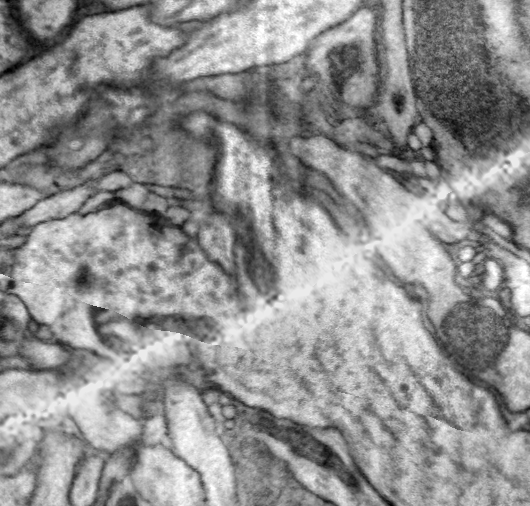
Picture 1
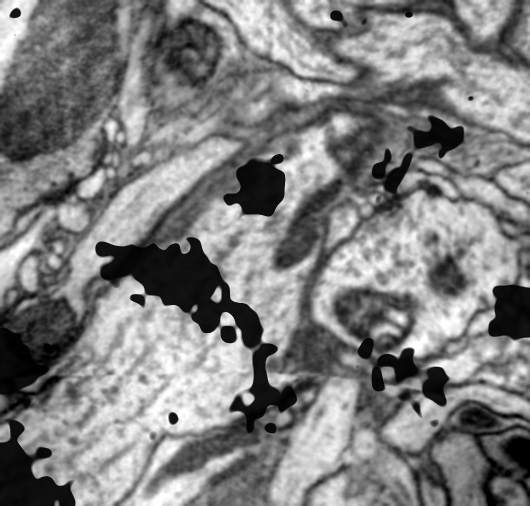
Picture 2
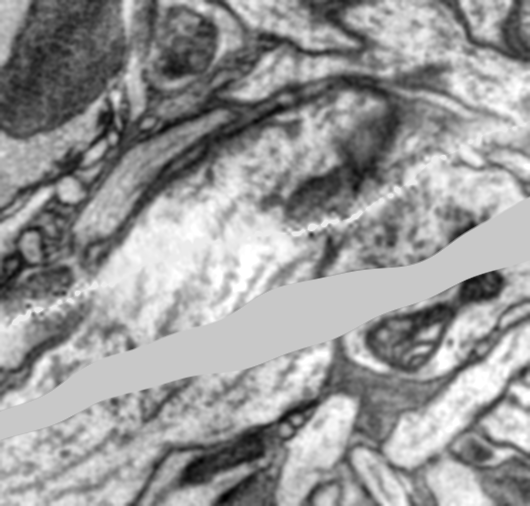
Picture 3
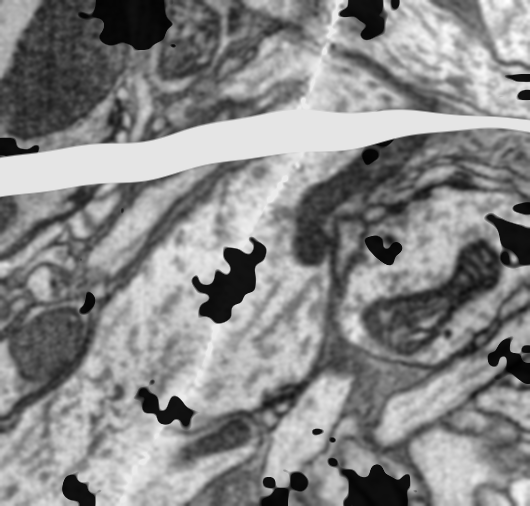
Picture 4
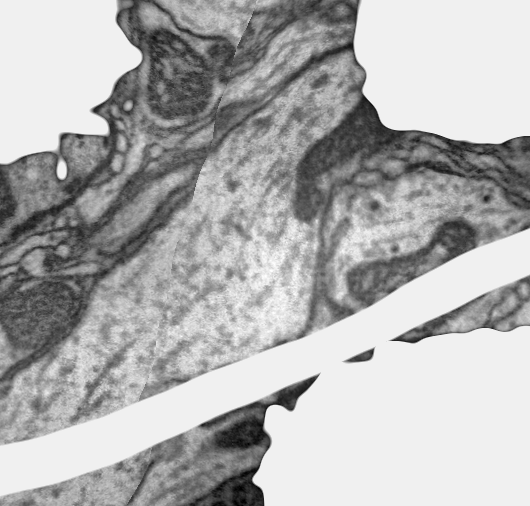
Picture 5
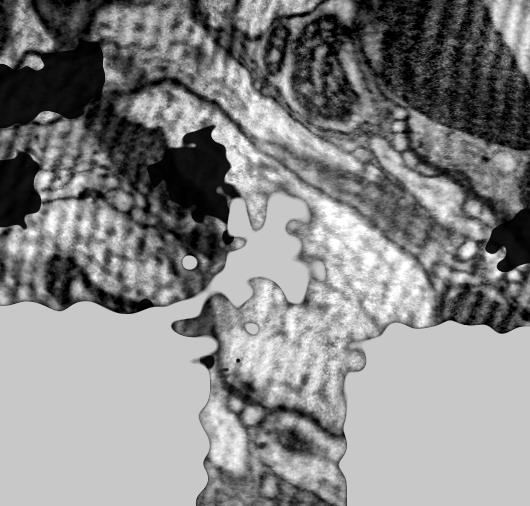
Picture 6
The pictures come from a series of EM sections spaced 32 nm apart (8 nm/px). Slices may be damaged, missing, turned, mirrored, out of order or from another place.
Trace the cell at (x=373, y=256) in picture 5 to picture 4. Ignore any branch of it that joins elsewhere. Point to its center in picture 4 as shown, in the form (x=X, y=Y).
(x=417, y=249)

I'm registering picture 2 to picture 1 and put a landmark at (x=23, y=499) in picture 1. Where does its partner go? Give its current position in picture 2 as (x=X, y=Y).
(x=494, y=498)

